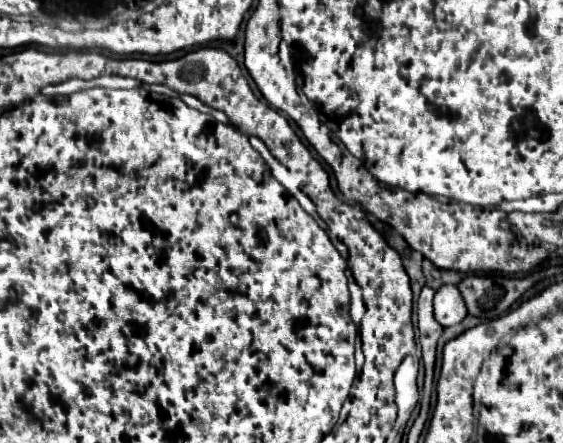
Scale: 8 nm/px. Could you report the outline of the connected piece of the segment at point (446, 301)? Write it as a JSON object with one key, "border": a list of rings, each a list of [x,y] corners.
{"border":[[[444,285],[434,295],[434,317],[442,327],[458,325],[468,315],[458,287]]]}

